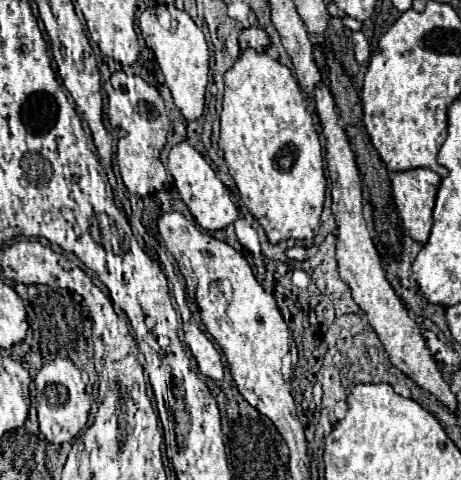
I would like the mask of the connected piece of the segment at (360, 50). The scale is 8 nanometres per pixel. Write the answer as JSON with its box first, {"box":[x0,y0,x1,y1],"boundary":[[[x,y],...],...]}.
{"box":[353,32,369,64],"boundary":[[[353,32],[353,42],[355,42],[355,58],[359,64],[369,60],[369,44],[363,36],[363,32]]]}

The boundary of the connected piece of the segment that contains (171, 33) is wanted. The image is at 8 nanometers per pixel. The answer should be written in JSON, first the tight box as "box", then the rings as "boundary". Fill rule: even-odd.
{"box":[139,4,209,120],"boundary":[[[167,4],[147,8],[139,16],[139,28],[145,38],[145,44],[155,52],[155,58],[165,76],[165,84],[169,86],[177,108],[181,110],[185,120],[197,120],[205,108],[205,86],[209,72],[209,48],[201,28],[195,26],[195,22],[185,10],[177,10],[175,6]]]}

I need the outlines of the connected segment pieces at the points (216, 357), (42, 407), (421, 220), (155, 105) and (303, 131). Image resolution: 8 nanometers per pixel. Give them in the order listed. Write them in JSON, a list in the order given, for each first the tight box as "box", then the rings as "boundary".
[{"box":[169,280,223,380],"boundary":[[[169,280],[171,288],[173,288],[173,296],[177,300],[181,318],[183,318],[183,334],[185,334],[185,344],[189,346],[193,358],[197,360],[199,372],[207,378],[213,380],[223,380],[223,364],[221,364],[221,354],[219,350],[213,346],[213,342],[201,332],[199,324],[193,320],[191,310],[187,308],[185,302],[185,288],[181,286],[179,280]]]},{"box":[35,358,91,444],"boundary":[[[57,358],[43,366],[35,378],[37,384],[37,414],[39,414],[39,428],[43,436],[51,444],[65,444],[71,442],[81,428],[85,428],[91,408],[91,398],[87,394],[87,384],[83,380],[81,370],[71,362]]]},{"box":[393,168,441,244],"boundary":[[[429,168],[397,172],[393,176],[393,198],[399,216],[415,242],[425,244],[433,226],[431,214],[441,178]]]},{"box":[109,72,169,196],"boundary":[[[115,72],[111,76],[113,92],[109,94],[109,122],[115,132],[119,132],[117,142],[117,164],[121,170],[123,184],[129,192],[137,196],[149,196],[165,186],[165,168],[159,160],[159,152],[165,146],[169,118],[163,106],[163,98],[155,86],[147,84],[139,76],[127,76],[125,72]]]},{"box":[219,48,325,242],"boundary":[[[247,48],[239,54],[239,60],[225,72],[225,94],[221,110],[221,136],[219,148],[225,152],[229,174],[233,176],[245,206],[265,228],[271,242],[299,238],[311,240],[321,224],[321,212],[325,202],[325,172],[319,134],[313,124],[313,114],[297,86],[293,72],[271,58],[267,52]]]}]

